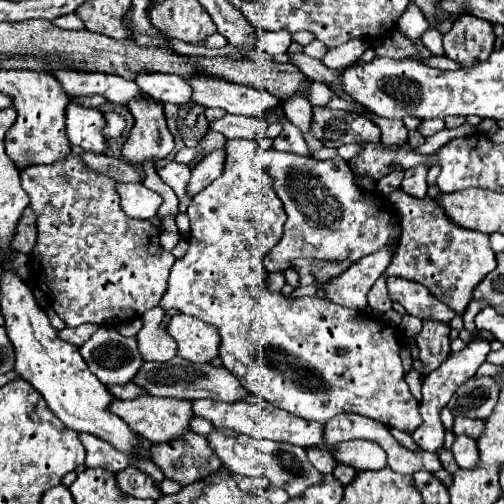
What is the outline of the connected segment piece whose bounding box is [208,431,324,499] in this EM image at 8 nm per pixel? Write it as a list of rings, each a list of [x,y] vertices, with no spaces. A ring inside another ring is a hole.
[[[212,431],[208,435],[208,441],[224,467],[228,467],[232,473],[238,475],[266,475],[272,485],[286,489],[286,493],[292,499],[298,499],[304,495],[308,487],[320,485],[324,481],[324,475],[312,467],[312,463],[306,457],[306,451],[302,447],[290,445],[290,443],[278,443],[270,439],[248,439],[248,435],[236,435],[232,431]]]

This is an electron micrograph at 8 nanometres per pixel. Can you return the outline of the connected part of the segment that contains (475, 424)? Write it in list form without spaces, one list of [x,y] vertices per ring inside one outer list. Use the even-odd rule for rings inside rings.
[[[470,417],[454,419],[454,435],[468,435],[478,439],[484,433],[484,427],[486,427],[484,419],[470,419]]]

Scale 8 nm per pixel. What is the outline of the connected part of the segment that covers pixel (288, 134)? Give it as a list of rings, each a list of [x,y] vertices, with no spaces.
[[[278,101],[278,105],[274,107],[274,113],[278,117],[278,123],[282,125],[282,133],[274,139],[274,149],[278,151],[290,151],[296,155],[304,155],[304,157],[312,157],[308,151],[308,145],[304,141],[302,131],[290,123],[290,119],[284,113],[284,101]]]

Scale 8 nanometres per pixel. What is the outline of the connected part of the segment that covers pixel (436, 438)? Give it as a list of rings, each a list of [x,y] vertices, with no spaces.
[[[228,139],[226,145],[224,145],[224,171],[220,175],[220,179],[214,179],[206,189],[202,189],[190,203],[188,207],[188,217],[190,217],[190,237],[188,237],[188,243],[190,243],[190,249],[188,253],[178,259],[170,271],[170,277],[168,277],[168,291],[164,293],[162,301],[160,301],[160,307],[164,307],[166,311],[168,309],[178,309],[180,313],[184,315],[190,315],[190,317],[196,317],[212,327],[218,329],[220,333],[220,359],[222,359],[222,365],[234,373],[240,383],[254,395],[270,401],[270,403],[276,403],[276,407],[282,407],[284,411],[292,413],[292,415],[300,415],[302,419],[312,419],[312,421],[318,421],[318,423],[326,423],[328,419],[336,417],[336,415],[342,415],[342,413],[358,413],[358,415],[364,415],[364,417],[370,417],[374,421],[380,421],[388,427],[396,427],[396,429],[402,429],[402,431],[414,431],[418,425],[418,429],[412,433],[412,439],[424,449],[424,451],[440,451],[440,447],[444,445],[444,423],[440,419],[440,411],[446,407],[446,403],[450,401],[450,397],[456,393],[456,389],[466,383],[470,377],[474,377],[476,369],[484,363],[488,351],[490,351],[490,345],[488,343],[468,343],[460,353],[452,353],[436,371],[428,373],[426,379],[422,379],[422,403],[420,403],[420,413],[418,413],[418,401],[412,397],[406,381],[404,381],[404,367],[402,367],[402,359],[400,359],[400,339],[398,339],[398,331],[396,327],[392,325],[386,325],[378,319],[370,319],[366,313],[362,311],[348,311],[344,307],[336,307],[336,303],[328,303],[326,299],[320,299],[320,297],[302,297],[302,299],[288,299],[284,297],[282,293],[272,293],[268,287],[266,287],[266,271],[264,271],[264,265],[262,265],[262,259],[264,255],[280,241],[280,235],[282,235],[282,225],[286,221],[286,213],[282,209],[282,201],[278,199],[278,195],[274,193],[272,189],[272,179],[266,171],[258,171],[254,165],[252,165],[252,153],[258,149],[258,141],[254,139]]]

